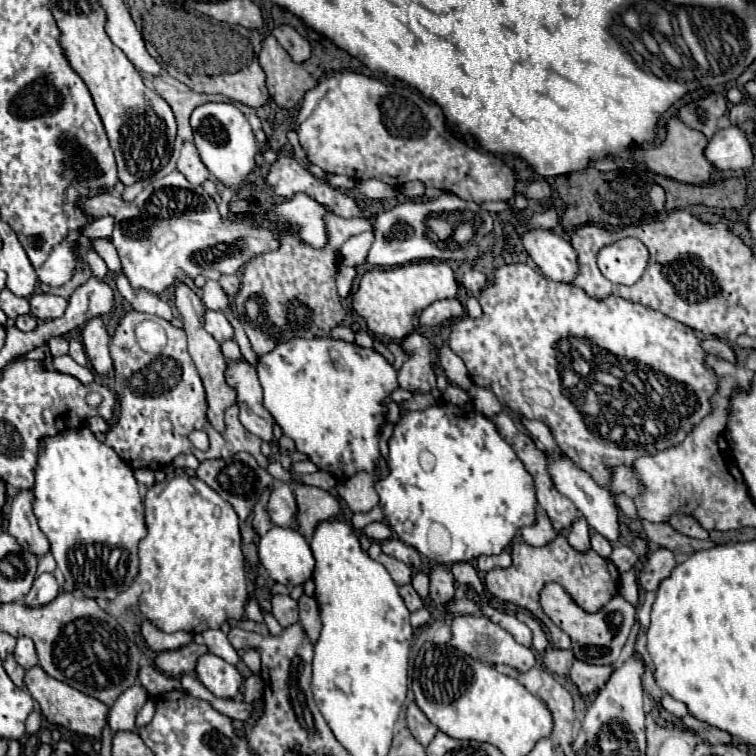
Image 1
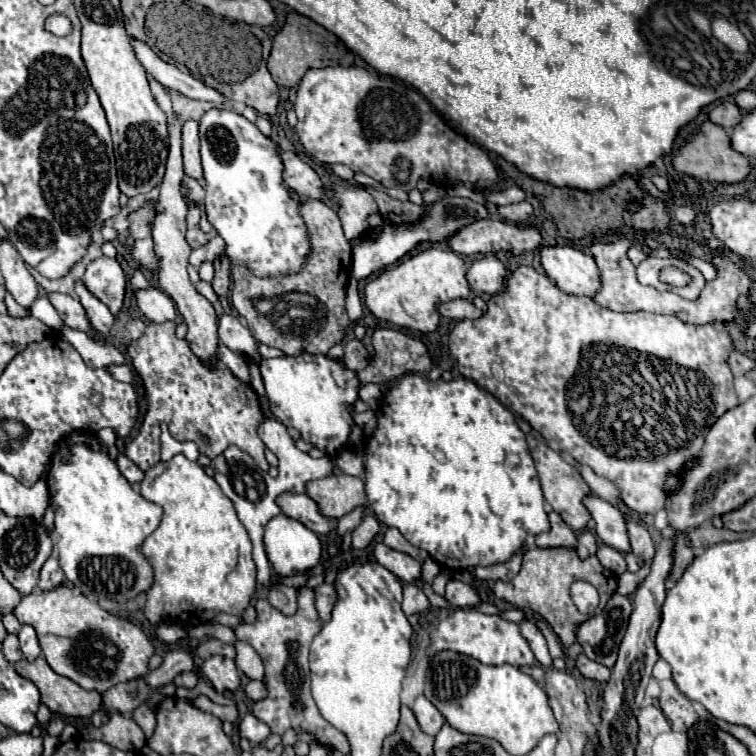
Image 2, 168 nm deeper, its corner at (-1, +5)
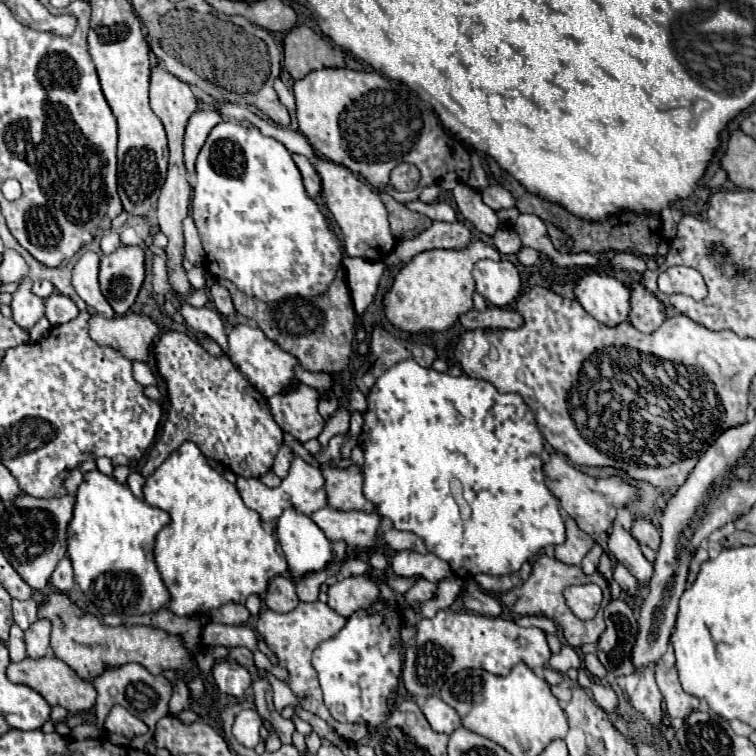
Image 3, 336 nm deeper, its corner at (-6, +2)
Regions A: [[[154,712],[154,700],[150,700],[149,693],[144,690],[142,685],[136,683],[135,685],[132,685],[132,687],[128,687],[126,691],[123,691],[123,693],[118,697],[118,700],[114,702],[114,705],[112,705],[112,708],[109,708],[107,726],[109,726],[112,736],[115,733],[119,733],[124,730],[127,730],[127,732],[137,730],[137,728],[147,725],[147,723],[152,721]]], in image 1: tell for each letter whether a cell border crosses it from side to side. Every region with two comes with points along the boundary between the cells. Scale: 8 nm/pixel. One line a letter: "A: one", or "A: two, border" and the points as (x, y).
A: two, border (150, 700), (136, 714), (136, 728)

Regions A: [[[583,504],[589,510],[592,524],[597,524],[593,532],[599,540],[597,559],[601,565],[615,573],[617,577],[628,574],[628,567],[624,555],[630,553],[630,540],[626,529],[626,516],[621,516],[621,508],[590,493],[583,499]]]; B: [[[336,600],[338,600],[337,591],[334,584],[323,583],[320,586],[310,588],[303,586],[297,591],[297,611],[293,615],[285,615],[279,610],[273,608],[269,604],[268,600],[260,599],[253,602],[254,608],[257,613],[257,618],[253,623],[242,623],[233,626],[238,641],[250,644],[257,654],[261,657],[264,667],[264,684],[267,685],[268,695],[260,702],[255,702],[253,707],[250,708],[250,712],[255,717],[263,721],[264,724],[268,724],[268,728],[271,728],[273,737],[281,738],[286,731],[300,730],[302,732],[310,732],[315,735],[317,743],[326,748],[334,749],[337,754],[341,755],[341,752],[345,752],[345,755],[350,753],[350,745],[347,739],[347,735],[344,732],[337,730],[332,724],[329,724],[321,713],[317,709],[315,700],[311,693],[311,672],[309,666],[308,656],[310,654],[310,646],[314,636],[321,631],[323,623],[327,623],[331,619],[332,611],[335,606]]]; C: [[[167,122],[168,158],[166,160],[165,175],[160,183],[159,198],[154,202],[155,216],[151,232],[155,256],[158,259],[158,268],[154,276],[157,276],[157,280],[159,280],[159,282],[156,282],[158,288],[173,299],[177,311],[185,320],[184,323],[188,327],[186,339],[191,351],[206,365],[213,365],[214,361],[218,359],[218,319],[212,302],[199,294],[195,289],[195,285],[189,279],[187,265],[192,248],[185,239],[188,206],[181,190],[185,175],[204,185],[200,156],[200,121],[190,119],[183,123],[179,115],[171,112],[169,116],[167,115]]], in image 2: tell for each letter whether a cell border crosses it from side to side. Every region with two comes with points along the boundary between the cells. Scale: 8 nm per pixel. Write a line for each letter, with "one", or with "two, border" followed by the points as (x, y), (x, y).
A: two, border (599, 544), (613, 547), (623, 555)
B: two, border (314, 589), (314, 606), (322, 623)
C: two, border (183, 123), (181, 125), (181, 158), (183, 170), (186, 174)

